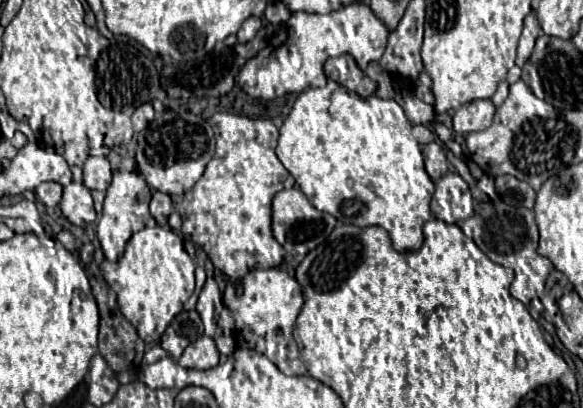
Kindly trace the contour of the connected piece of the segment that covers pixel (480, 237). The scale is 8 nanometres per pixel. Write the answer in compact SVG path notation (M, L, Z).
M491 201L487 205L479 205L475 215L471 217L473 223L473 241L475 245L495 263L513 269L515 277L511 283L511 295L519 299L521 303L529 305L529 301L543 293L545 279L549 271L553 269L551 261L547 257L541 257L537 253L537 225L531 209L513 207L503 201Z

